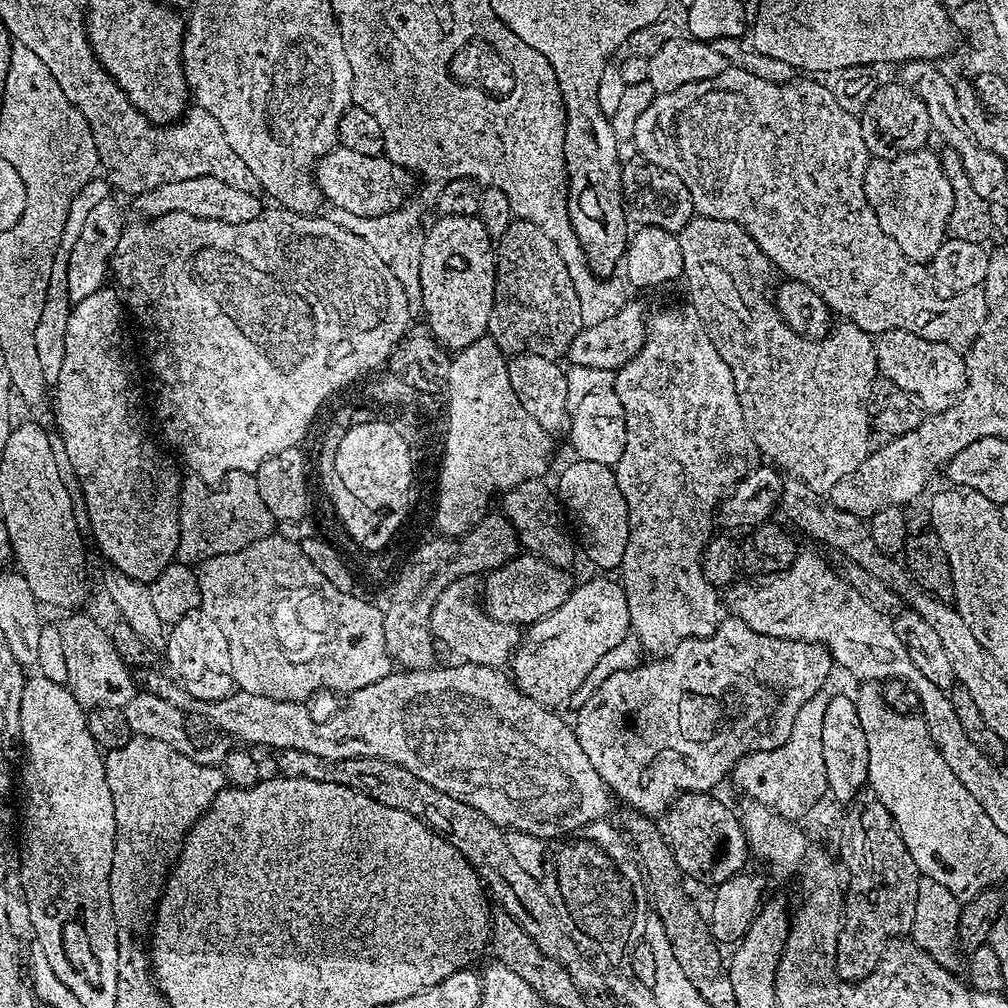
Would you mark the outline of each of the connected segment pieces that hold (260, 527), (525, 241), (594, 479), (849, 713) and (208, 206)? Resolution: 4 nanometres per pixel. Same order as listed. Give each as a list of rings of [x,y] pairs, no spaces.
[[[232,474],[219,486],[204,491],[208,492],[197,500],[180,501],[180,537],[176,551],[179,563],[196,566],[212,556],[237,552],[247,544],[273,535],[274,521],[270,510],[266,510],[266,502],[262,502],[262,494],[258,494],[255,475]]]
[[[509,230],[499,237],[496,248],[496,293],[490,310],[487,335],[495,340],[506,354],[537,352],[540,356],[556,354],[559,348],[567,349],[573,336],[585,325],[578,294],[568,273],[566,262],[558,252],[558,246],[544,232]]]
[[[576,458],[560,474],[556,493],[565,513],[571,523],[576,524],[576,536],[587,558],[602,572],[612,572],[619,569],[622,557],[626,552],[626,542],[629,541],[629,514],[626,510],[626,500],[622,497],[622,490],[618,487],[615,471],[606,464],[586,462]]]
[[[832,694],[828,699],[825,721],[822,722],[822,760],[831,799],[850,804],[865,789],[869,776],[869,742],[858,718],[855,699],[850,694]]]
[[[186,178],[186,182],[166,182],[160,188],[143,192],[135,197],[134,204],[140,207],[141,217],[151,218],[162,214],[190,214],[203,220],[221,220],[227,224],[254,222],[262,211],[261,197],[255,192],[238,190],[219,178]]]

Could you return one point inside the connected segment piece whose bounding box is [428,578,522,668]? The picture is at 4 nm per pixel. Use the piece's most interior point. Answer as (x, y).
(458, 620)

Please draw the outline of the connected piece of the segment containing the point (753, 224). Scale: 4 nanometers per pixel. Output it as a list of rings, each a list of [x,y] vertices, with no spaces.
[[[729,66],[725,72],[714,78],[706,78],[702,82],[690,82],[686,86],[678,86],[678,90],[659,93],[654,102],[646,108],[642,118],[638,118],[632,131],[631,143],[636,144],[635,151],[644,159],[654,162],[654,166],[662,166],[662,170],[670,170],[670,174],[678,174],[678,178],[686,182],[686,190],[690,190],[690,196],[699,215],[742,226],[767,259],[769,256],[786,272],[785,275],[801,280],[813,288],[827,302],[829,309],[842,315],[840,317],[847,323],[856,324],[869,334],[906,330],[910,334],[918,334],[918,338],[926,338],[930,342],[942,342],[957,350],[971,348],[988,317],[989,297],[980,290],[945,294],[937,288],[931,271],[925,265],[915,264],[913,260],[906,258],[906,254],[902,254],[902,250],[898,250],[898,242],[894,242],[894,238],[890,238],[890,234],[886,234],[886,230],[878,226],[878,218],[866,198],[864,179],[870,157],[866,150],[866,142],[862,142],[862,126],[858,117],[838,106],[838,98],[834,98],[827,83],[825,85],[800,83],[766,82],[766,78],[758,78],[747,67]]]

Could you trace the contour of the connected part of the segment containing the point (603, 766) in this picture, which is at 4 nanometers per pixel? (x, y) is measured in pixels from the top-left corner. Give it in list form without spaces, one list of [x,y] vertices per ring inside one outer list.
[[[729,618],[724,620],[716,628],[716,633],[709,640],[696,638],[691,641],[692,656],[687,656],[684,652],[676,652],[672,660],[656,660],[653,664],[644,664],[641,668],[620,668],[617,672],[612,672],[588,697],[584,700],[584,705],[576,712],[574,719],[574,731],[586,758],[590,758],[590,766],[598,770],[602,782],[607,784],[609,789],[617,797],[620,796],[628,803],[627,807],[634,812],[640,812],[643,816],[660,818],[667,813],[668,809],[676,803],[679,796],[690,792],[713,791],[715,784],[720,784],[724,780],[724,775],[731,773],[736,764],[744,756],[749,756],[752,752],[773,752],[778,746],[782,746],[790,738],[790,730],[794,730],[794,718],[798,718],[798,710],[814,698],[814,694],[824,692],[824,683],[828,680],[828,675],[834,669],[834,661],[828,653],[828,649],[821,644],[811,644],[805,640],[783,640],[774,638],[766,634],[758,634],[746,622]]]

